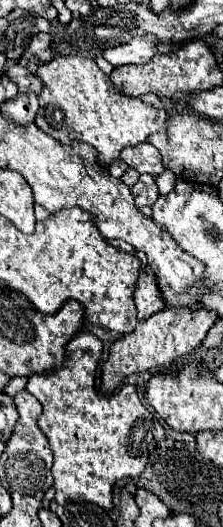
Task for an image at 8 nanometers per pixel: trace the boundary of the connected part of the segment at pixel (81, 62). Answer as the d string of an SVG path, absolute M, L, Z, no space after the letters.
M71 53L57 57L39 67L37 77L43 81L43 91L39 97L39 111L35 123L47 135L69 143L73 139L89 143L97 151L97 163L109 167L119 153L129 145L139 145L147 141L155 131L165 129L167 113L161 99L155 93L141 97L129 97L119 91L111 79L97 67L97 63L81 53Z

